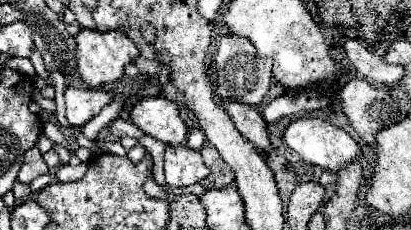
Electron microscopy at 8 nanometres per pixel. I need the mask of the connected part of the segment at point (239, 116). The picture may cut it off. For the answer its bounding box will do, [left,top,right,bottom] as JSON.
[223,101,271,153]

